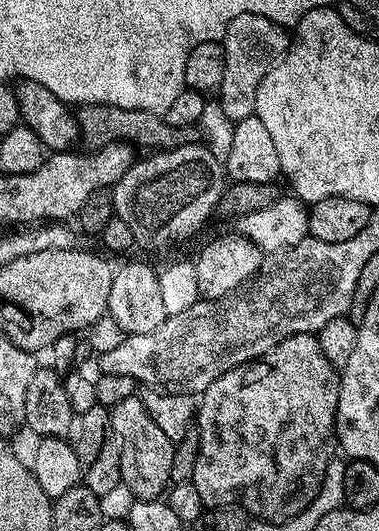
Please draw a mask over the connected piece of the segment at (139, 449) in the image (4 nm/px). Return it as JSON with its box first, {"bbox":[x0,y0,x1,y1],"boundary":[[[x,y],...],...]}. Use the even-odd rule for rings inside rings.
{"bbox":[111,396,175,500],"boundary":[[[139,396],[128,398],[111,407],[111,424],[121,449],[121,480],[134,499],[157,500],[166,493],[173,474],[173,450],[175,443],[151,420],[147,404]]]}

